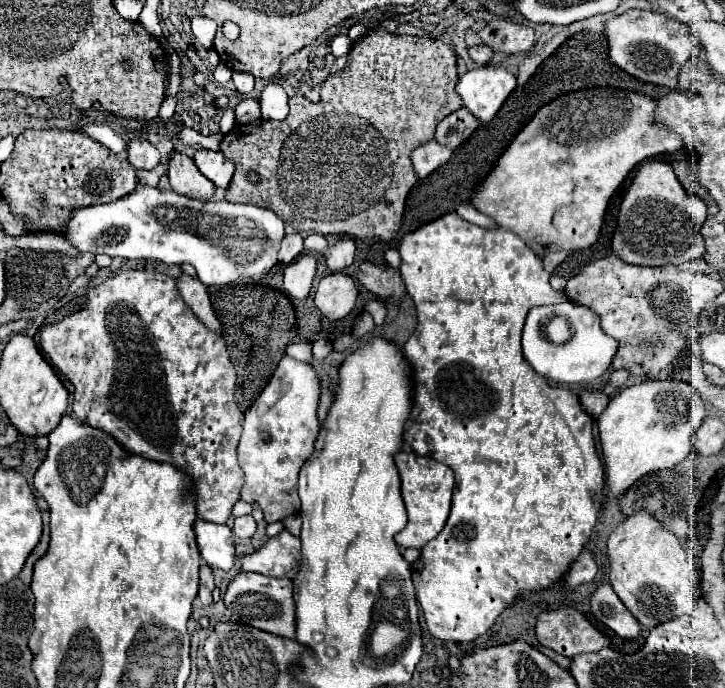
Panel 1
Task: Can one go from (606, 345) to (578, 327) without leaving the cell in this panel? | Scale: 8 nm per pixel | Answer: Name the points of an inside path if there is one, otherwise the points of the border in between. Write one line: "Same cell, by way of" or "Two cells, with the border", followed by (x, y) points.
Same cell, by way of (592, 340)

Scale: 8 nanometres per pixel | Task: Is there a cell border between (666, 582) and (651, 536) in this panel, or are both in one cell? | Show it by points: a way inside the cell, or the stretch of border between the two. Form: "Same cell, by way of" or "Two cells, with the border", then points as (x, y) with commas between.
Same cell, by way of (668, 580)

